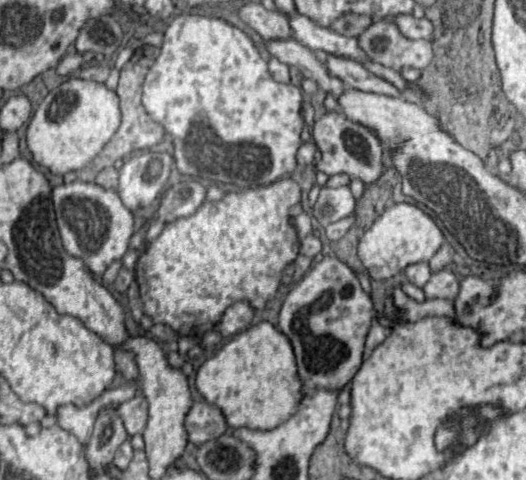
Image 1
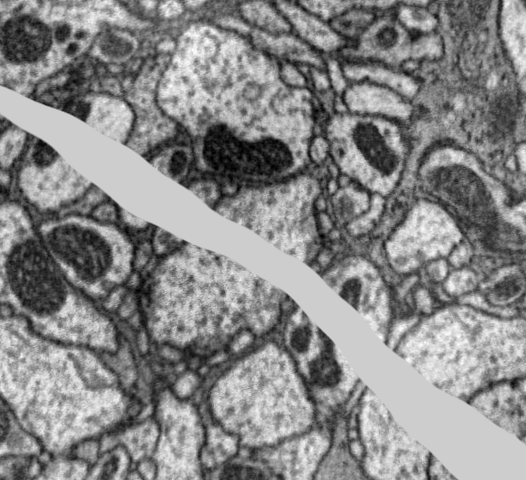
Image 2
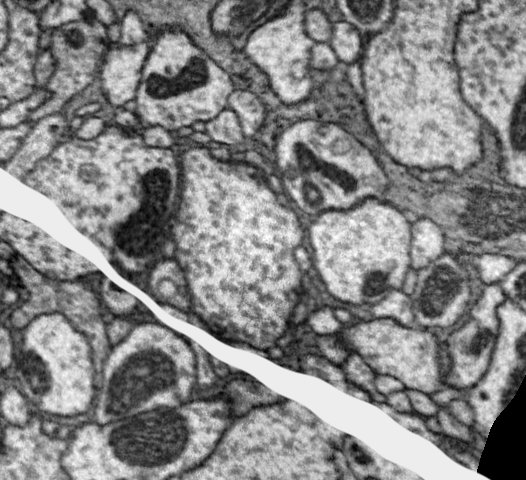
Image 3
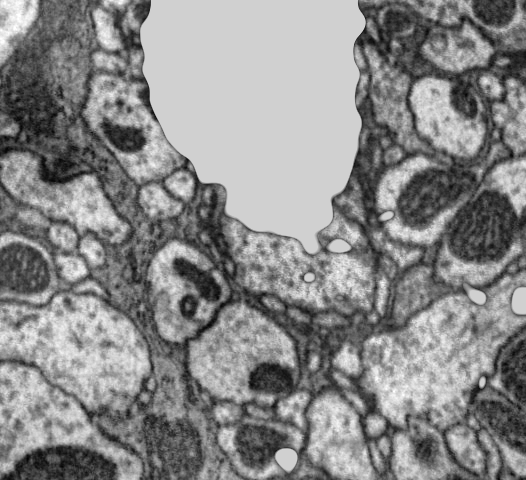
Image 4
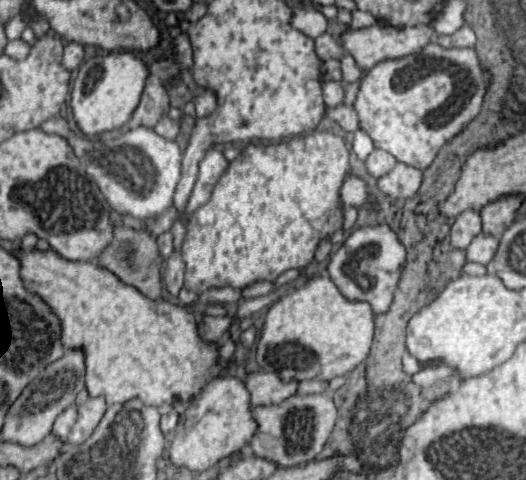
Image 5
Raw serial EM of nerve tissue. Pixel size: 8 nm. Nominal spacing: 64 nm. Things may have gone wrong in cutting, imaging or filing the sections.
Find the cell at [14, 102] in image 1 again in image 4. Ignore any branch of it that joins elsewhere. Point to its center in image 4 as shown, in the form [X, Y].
[489, 85]

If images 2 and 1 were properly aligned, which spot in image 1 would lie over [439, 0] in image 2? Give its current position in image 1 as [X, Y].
[428, 5]

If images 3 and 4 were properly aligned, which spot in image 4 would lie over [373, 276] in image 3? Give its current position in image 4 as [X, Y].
[273, 377]

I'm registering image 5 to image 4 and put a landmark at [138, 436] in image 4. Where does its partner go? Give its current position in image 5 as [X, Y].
[412, 417]

